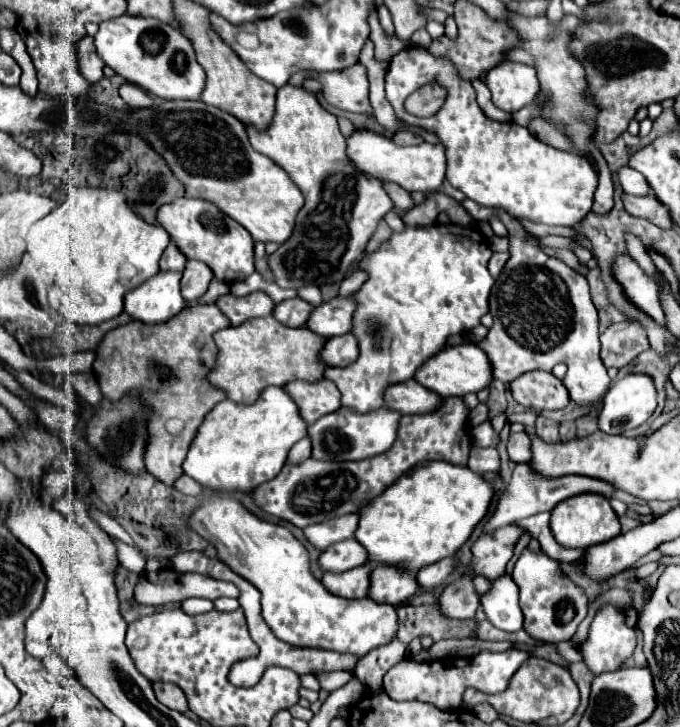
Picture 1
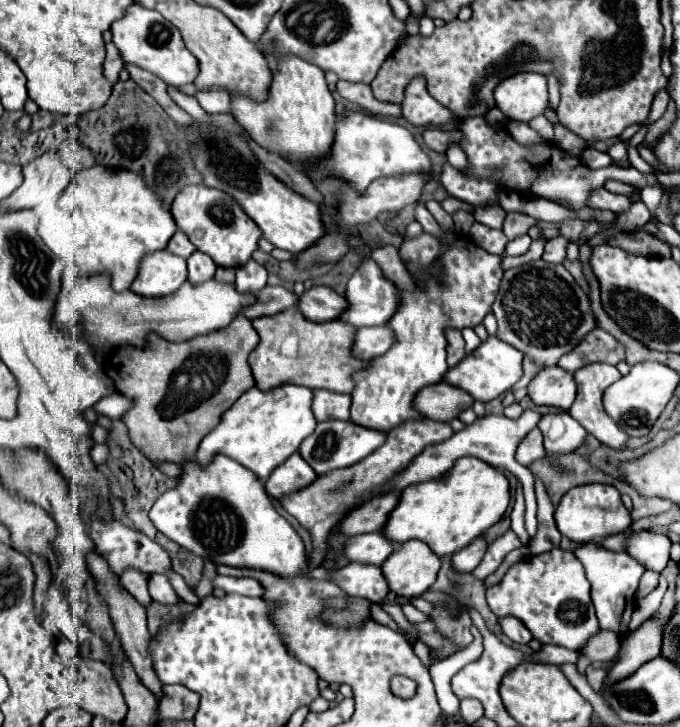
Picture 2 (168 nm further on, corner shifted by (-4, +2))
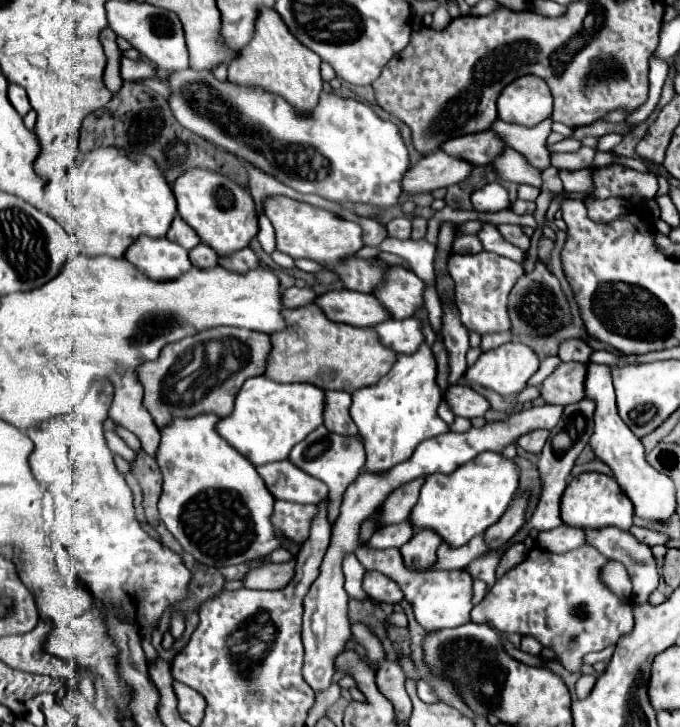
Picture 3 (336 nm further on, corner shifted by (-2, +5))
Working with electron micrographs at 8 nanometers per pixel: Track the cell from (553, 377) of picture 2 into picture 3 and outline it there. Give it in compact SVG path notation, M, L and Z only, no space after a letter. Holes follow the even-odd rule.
M562 362L558 370L552 376L548 376L540 386L544 402L568 406L584 400L584 378L586 364Z

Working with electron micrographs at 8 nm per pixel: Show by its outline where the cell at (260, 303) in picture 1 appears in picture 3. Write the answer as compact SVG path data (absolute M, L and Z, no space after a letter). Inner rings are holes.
M292 286L292 288L288 288L286 292L284 292L284 296L282 296L282 302L284 302L284 306L286 308L300 308L300 306L306 306L306 304L310 304L310 302L314 302L318 298L318 294L312 290L312 288L296 288L296 286Z

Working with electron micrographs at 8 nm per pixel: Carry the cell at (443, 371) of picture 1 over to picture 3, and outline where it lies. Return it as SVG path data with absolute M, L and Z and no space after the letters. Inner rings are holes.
M508 342L508 344L502 344L494 350L488 350L488 352L480 354L476 364L466 370L464 378L468 382L476 382L480 386L492 388L498 394L502 394L504 398L508 398L508 396L518 396L526 388L530 376L534 376L538 368L540 368L540 360L538 360L538 356L532 348L528 348L522 342Z

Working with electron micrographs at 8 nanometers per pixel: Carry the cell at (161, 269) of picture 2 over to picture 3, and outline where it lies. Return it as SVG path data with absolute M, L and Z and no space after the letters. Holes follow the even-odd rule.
M144 236L126 250L126 260L154 280L174 280L192 268L188 252L168 238Z

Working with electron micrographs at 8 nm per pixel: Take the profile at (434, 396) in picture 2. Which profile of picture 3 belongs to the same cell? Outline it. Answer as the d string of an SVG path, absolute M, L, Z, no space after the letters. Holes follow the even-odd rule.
M462 384L450 386L446 390L446 400L456 416L462 416L468 420L484 416L486 410L490 408L490 402L484 396L480 396L478 392L474 392L468 386L462 386Z

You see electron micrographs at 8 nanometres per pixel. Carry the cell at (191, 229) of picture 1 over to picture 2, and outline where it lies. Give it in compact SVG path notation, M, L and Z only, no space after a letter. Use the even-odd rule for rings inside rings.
M190 185L178 193L170 213L182 233L196 245L198 251L212 257L218 267L238 269L252 259L252 253L258 249L260 229L258 225L242 211L242 207L226 193L218 189L208 189L204 185Z

